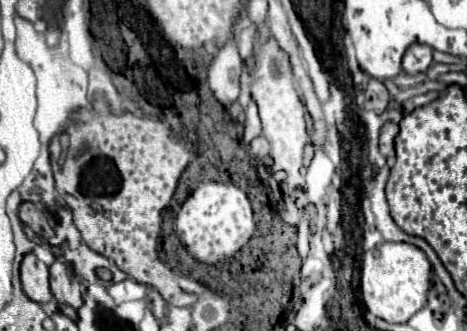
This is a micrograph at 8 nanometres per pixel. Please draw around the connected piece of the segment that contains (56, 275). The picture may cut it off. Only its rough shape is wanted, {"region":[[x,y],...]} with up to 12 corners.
{"region":[[50,266],[50,288],[60,306],[82,306],[72,266]]}

